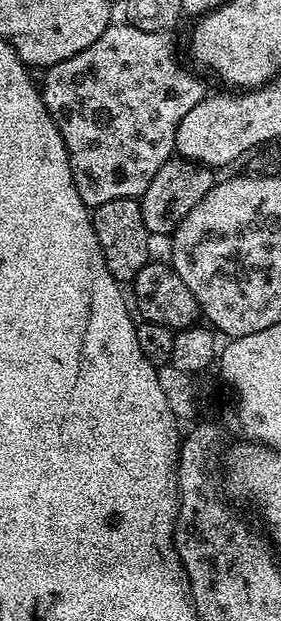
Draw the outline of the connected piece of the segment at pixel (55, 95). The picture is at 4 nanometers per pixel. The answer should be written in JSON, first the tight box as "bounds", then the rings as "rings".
{"bounds":[40,20,208,208],"rings":[[[125,20],[115,21],[102,33],[100,40],[96,40],[96,44],[88,44],[88,48],[84,48],[84,52],[76,52],[76,56],[72,56],[68,60],[60,60],[60,64],[51,66],[45,71],[46,79],[43,82],[41,79],[40,82],[42,99],[52,120],[60,128],[66,151],[70,157],[70,167],[74,173],[74,183],[78,189],[78,195],[87,208],[108,204],[108,200],[140,199],[151,184],[154,174],[159,172],[161,166],[169,161],[175,153],[174,141],[176,140],[176,128],[180,128],[180,120],[184,120],[184,116],[188,116],[188,112],[192,112],[192,108],[196,108],[196,104],[201,98],[207,97],[208,89],[206,90],[205,84],[200,79],[193,78],[178,63],[178,46],[174,43],[174,36],[170,32],[144,32]]]}

